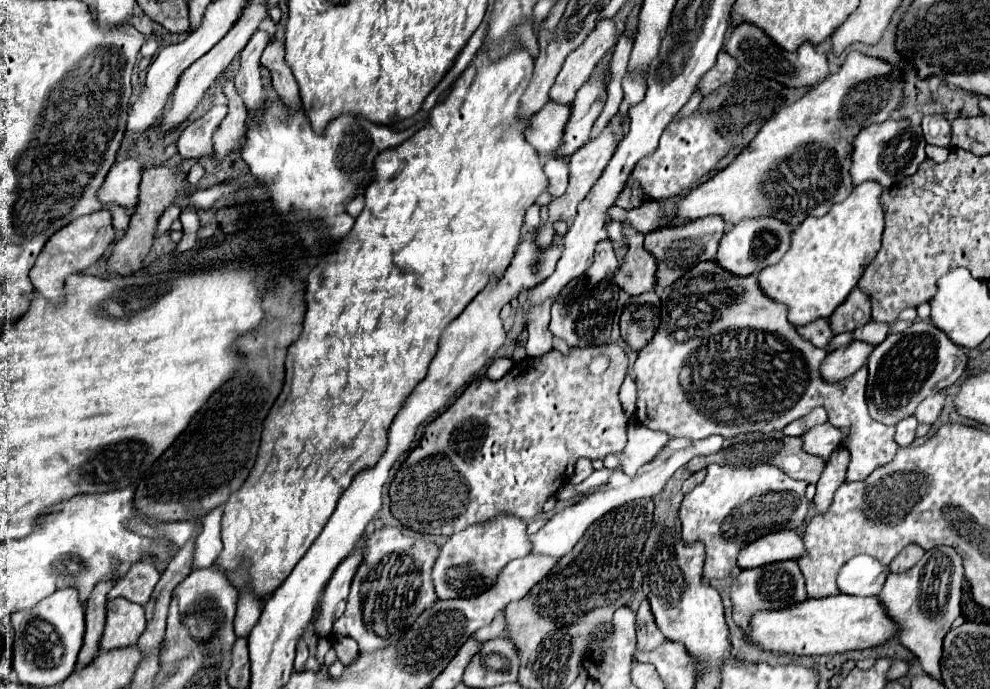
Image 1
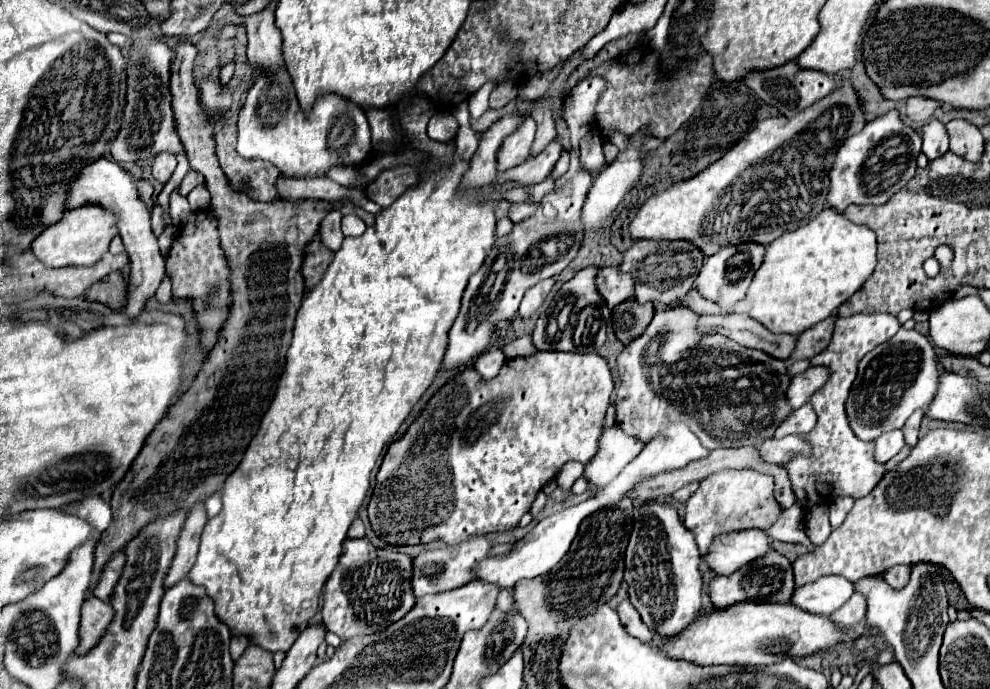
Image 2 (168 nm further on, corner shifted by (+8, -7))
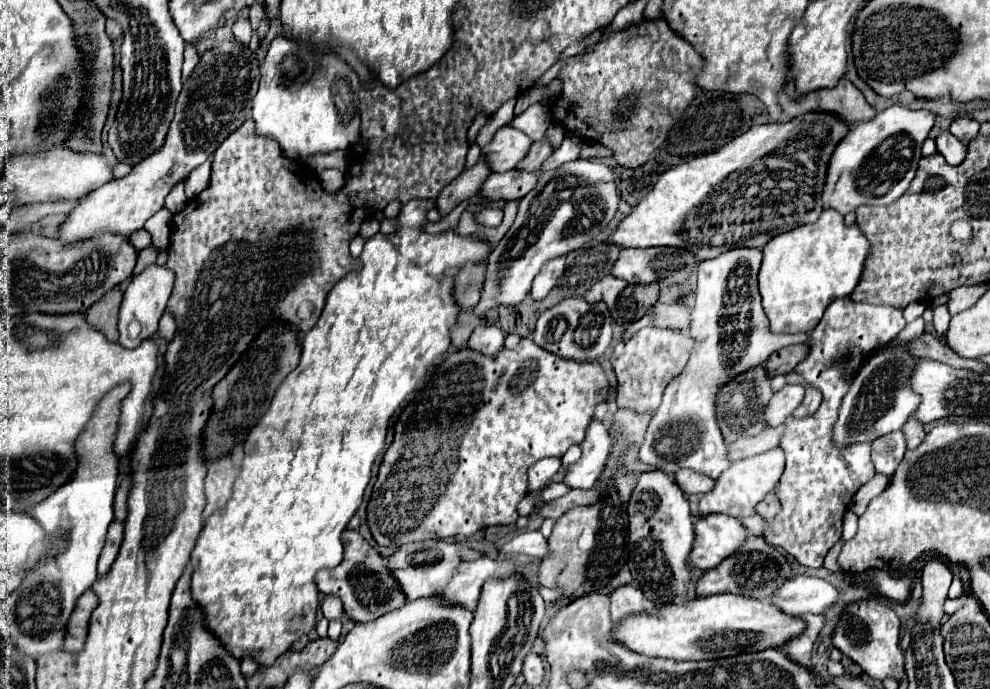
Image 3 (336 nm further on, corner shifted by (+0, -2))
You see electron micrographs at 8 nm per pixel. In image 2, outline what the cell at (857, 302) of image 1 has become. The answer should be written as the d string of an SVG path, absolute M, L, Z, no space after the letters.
M834 316L822 320L820 324L816 324L814 328L802 332L796 340L796 346L788 358L788 362L796 362L796 360L808 360L812 356L816 356L818 352L822 352L832 338L832 330L834 330Z

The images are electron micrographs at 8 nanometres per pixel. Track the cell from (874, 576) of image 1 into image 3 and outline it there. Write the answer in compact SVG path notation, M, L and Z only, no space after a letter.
M800 575L788 579L774 595L772 601L790 615L826 613L840 597L840 589L826 579Z

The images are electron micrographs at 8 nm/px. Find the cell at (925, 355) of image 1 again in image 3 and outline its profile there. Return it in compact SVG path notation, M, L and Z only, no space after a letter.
M918 317L916 321L908 323L904 331L890 341L882 351L876 351L872 357L868 357L854 379L854 385L842 399L840 415L834 425L834 441L844 447L846 443L858 443L858 441L874 441L880 435L892 433L896 429L902 429L906 419L918 409L920 395L910 385L910 375L916 367L916 357L910 353L910 343L918 339L924 333L924 321Z

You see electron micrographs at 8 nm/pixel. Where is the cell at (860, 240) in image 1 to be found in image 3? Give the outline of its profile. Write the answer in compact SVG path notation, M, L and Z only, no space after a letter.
M826 209L818 223L810 223L806 227L798 227L794 231L776 235L766 247L762 247L764 259L760 267L760 295L762 295L762 307L766 317L770 319L770 331L774 333L812 333L818 321L822 319L826 307L840 297L848 297L864 271L864 261L870 255L870 241L866 235L862 235L860 227L846 225L844 217L834 211Z

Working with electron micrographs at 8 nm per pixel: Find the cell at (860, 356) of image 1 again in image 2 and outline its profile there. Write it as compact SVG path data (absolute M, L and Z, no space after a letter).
M814 366L808 368L806 372L794 376L790 380L790 388L786 392L786 400L790 400L790 408L796 410L802 404L806 404L810 400L810 396L824 386L824 382L828 380L828 372L822 366Z

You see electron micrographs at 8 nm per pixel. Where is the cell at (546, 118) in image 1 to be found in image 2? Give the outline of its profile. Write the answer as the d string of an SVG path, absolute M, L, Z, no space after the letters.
M526 118L522 126L518 126L506 140L504 146L498 148L498 172L514 168L522 164L530 156L530 146L534 140L536 124L532 118Z

